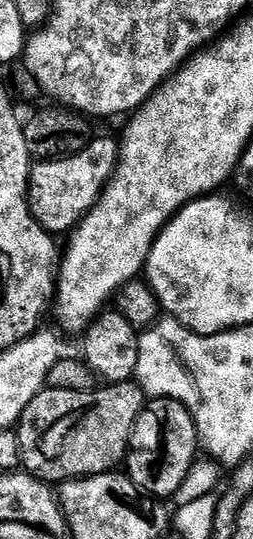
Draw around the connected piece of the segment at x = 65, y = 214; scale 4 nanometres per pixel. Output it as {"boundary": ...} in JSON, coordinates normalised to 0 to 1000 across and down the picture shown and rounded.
{"boundary":[[[407,252],[391,260],[387,254],[304,286],[249,289],[237,297],[178,297],[126,310],[115,358],[123,395],[154,408],[166,423],[206,434],[265,434],[340,404],[470,304],[470,269],[466,258],[435,260]]]}

